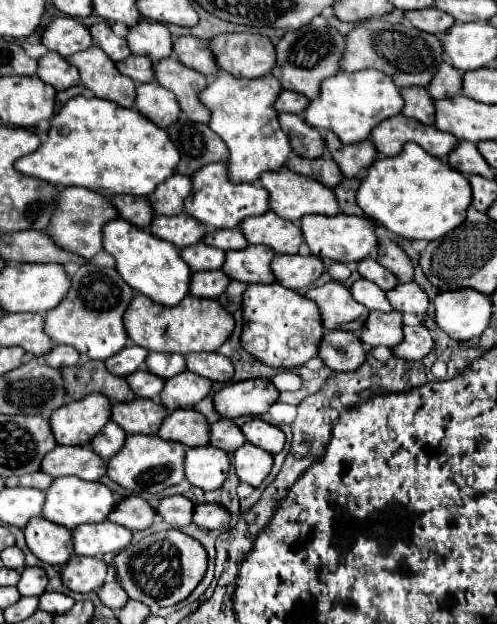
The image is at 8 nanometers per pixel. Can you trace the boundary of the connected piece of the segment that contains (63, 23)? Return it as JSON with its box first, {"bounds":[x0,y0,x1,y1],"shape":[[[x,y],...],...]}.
{"bounds":[42,17,94,57],"shape":[[[56,17],[44,31],[42,31],[42,43],[64,57],[74,55],[78,51],[84,51],[92,47],[94,39],[90,35],[90,29],[72,17]]]}

